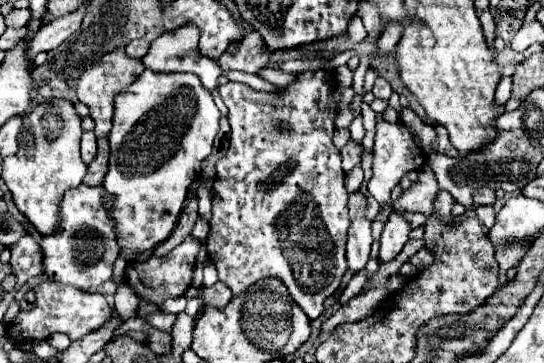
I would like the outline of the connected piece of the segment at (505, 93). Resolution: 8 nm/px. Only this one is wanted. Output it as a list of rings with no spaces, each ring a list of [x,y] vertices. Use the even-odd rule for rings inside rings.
[[[503,76],[503,80],[499,82],[499,88],[497,88],[497,98],[495,98],[499,102],[499,106],[511,98],[511,90],[513,90],[513,78]]]

